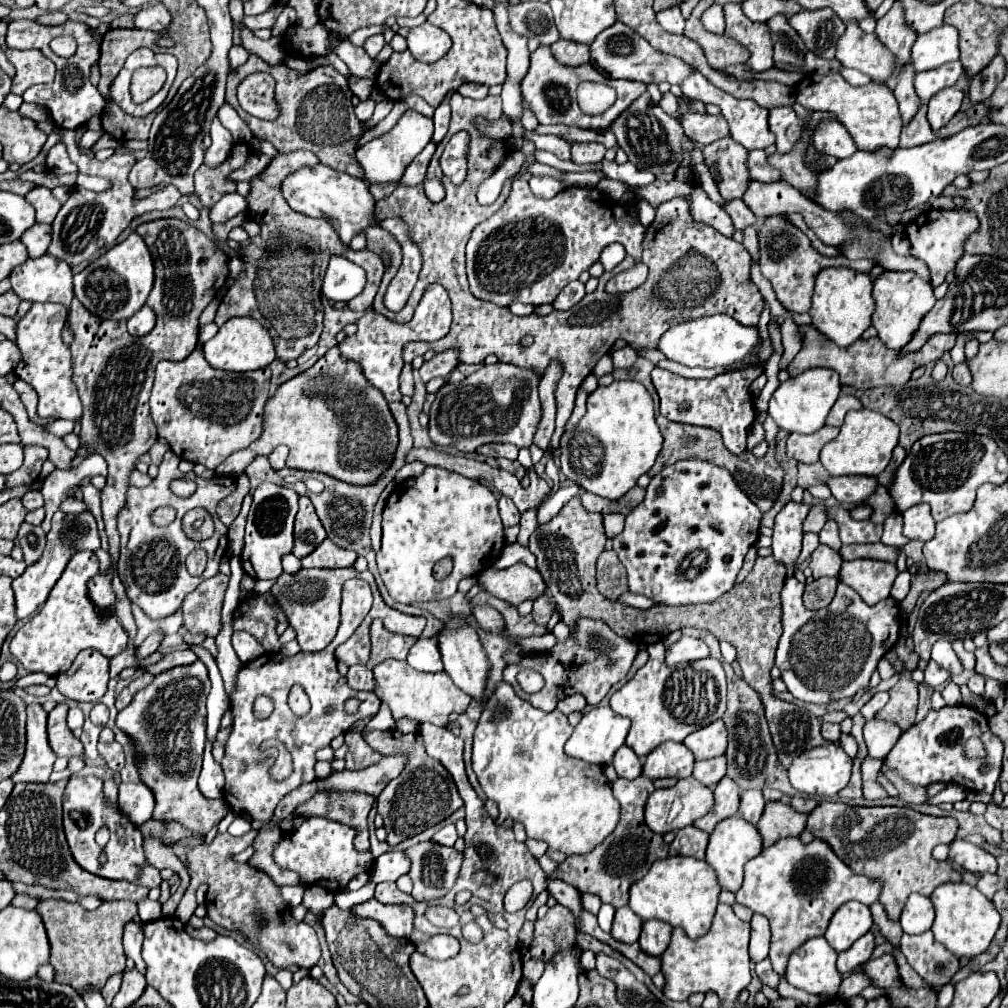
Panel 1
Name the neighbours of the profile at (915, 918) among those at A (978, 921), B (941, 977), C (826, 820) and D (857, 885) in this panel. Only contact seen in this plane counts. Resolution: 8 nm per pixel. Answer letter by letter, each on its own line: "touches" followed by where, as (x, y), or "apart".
A: touches (934, 911)
B: touches (916, 934)
C: touches (907, 899)
D: apart

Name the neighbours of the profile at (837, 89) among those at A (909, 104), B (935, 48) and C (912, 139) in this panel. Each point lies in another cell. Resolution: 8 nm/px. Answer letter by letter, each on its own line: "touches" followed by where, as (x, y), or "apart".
A: touches (898, 106)
B: apart
C: touches (899, 135)

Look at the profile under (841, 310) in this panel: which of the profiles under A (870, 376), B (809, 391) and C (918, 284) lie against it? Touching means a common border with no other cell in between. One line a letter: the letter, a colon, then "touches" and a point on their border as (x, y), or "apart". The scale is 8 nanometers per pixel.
A: touches (831, 340)
B: apart
C: touches (874, 301)

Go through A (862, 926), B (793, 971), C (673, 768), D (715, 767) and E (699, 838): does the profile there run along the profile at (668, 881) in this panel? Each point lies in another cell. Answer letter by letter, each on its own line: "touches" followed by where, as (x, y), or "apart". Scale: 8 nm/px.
A: apart
B: apart
C: apart
D: apart
E: touches (687, 855)

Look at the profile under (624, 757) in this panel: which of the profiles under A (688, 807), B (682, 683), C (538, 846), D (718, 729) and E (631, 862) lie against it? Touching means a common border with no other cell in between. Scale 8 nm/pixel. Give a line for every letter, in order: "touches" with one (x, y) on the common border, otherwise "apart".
A: apart
B: touches (633, 751)
C: apart
D: apart
E: touches (628, 778)

